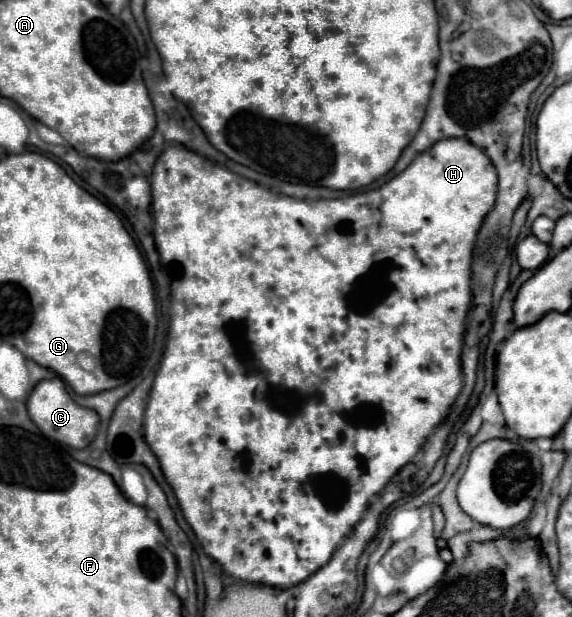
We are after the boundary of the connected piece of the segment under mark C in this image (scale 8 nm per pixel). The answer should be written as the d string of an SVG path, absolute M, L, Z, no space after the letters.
M52 377L52 379L42 379L34 391L30 393L28 401L28 415L32 417L32 421L38 425L38 429L58 441L58 443L64 443L64 445L70 445L74 449L84 449L92 443L92 439L96 437L96 429L98 429L98 423L100 423L100 417L94 409L88 409L88 407L80 407L72 397L70 393L66 391L66 385L60 377Z

